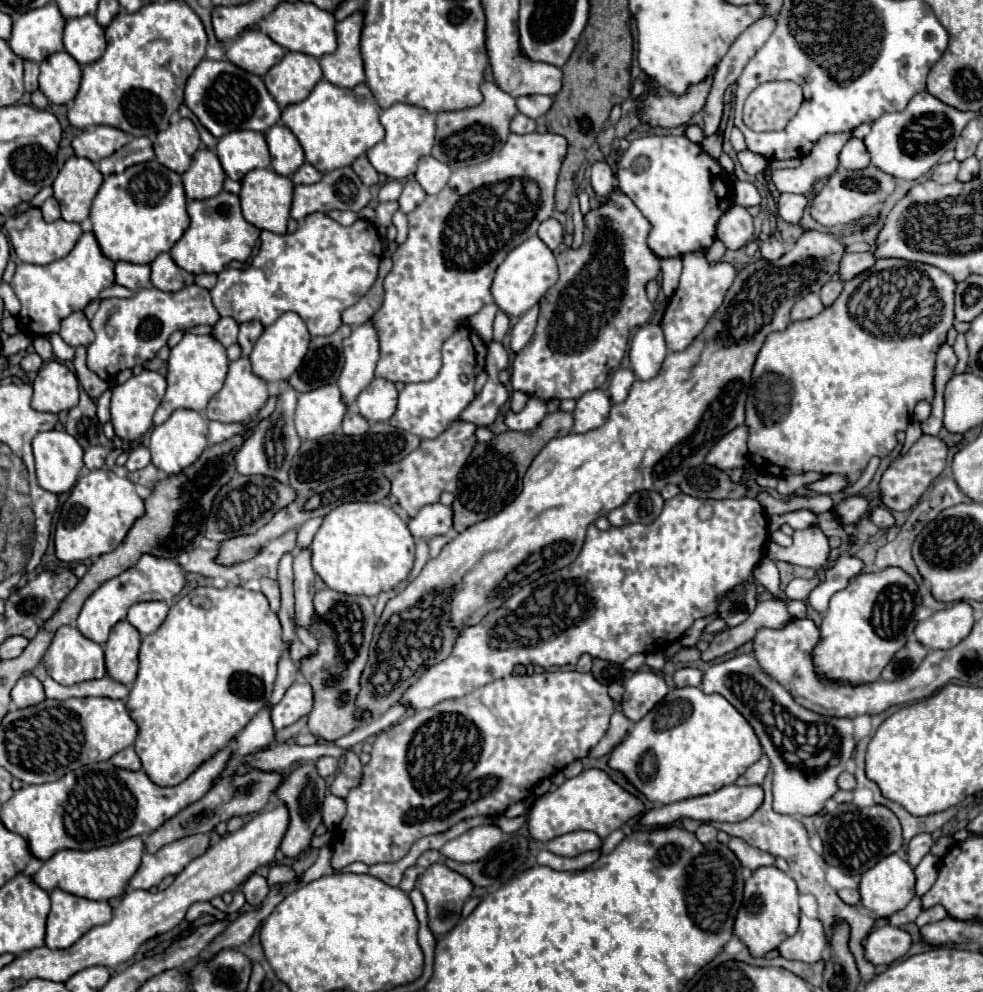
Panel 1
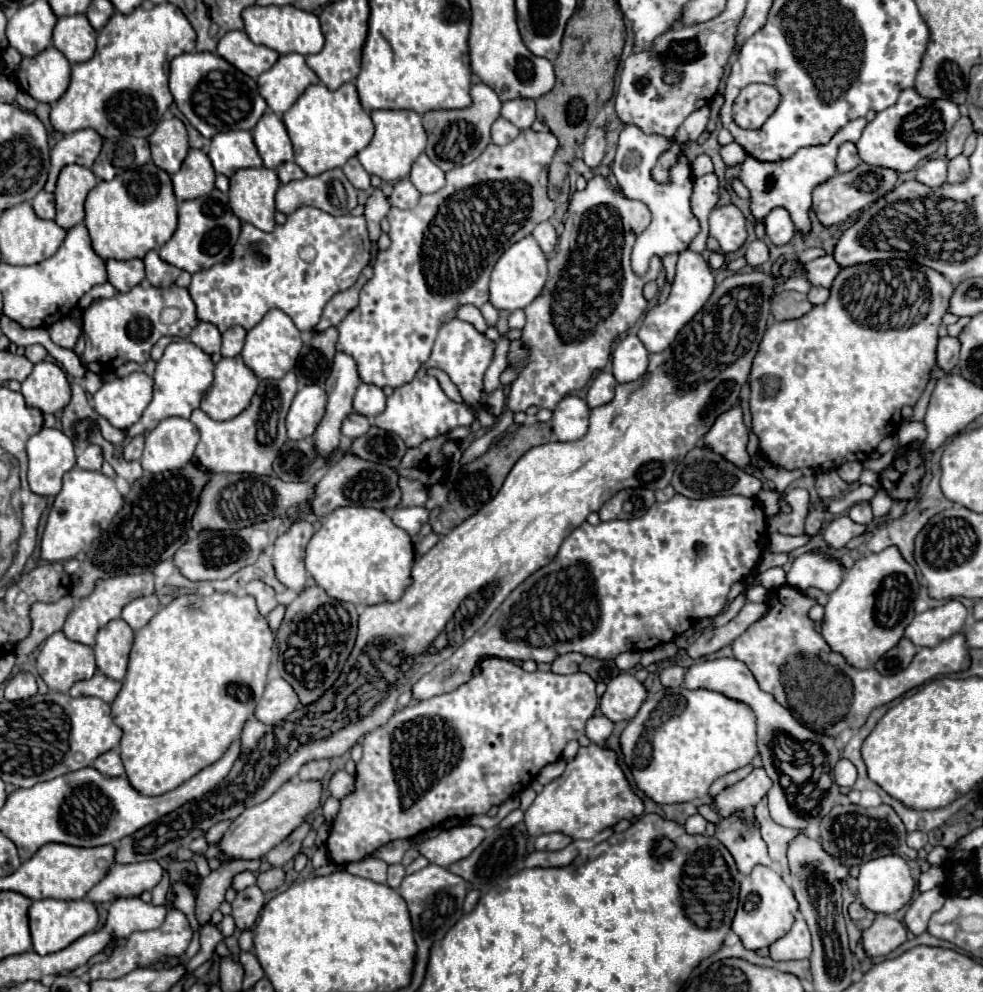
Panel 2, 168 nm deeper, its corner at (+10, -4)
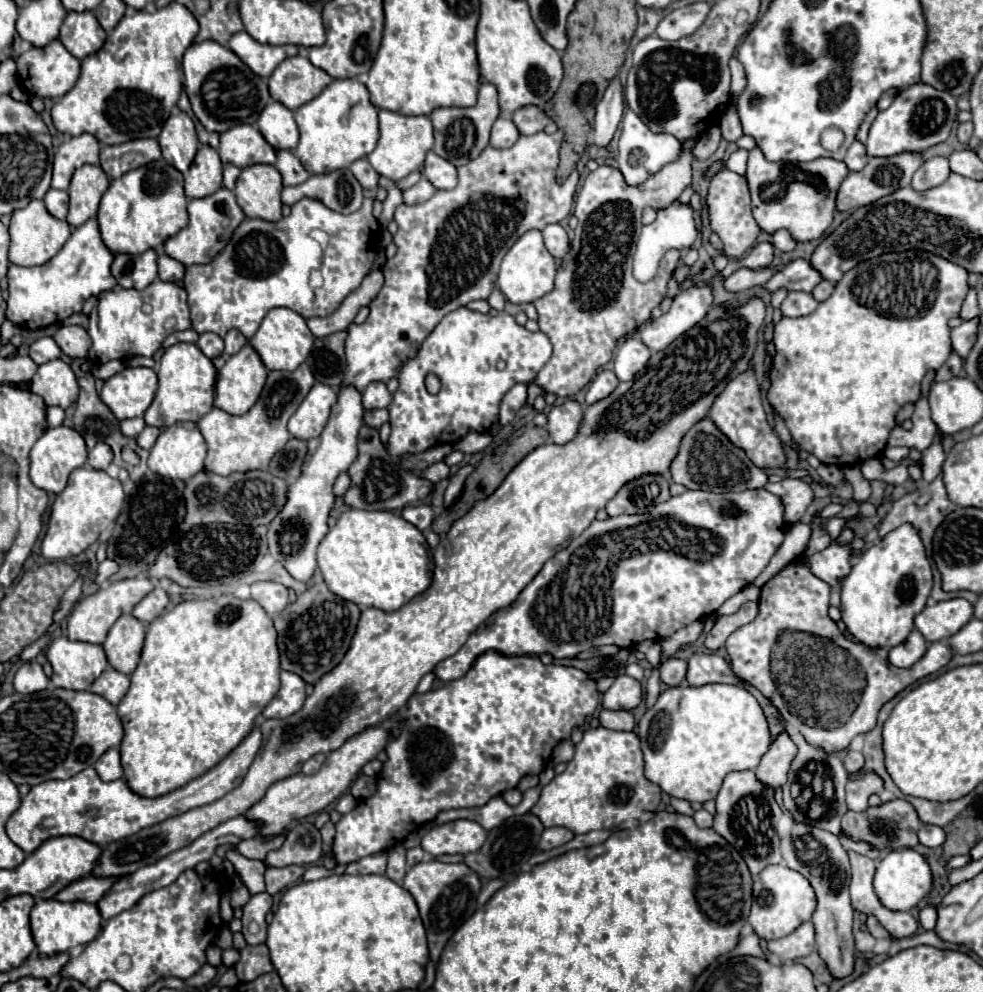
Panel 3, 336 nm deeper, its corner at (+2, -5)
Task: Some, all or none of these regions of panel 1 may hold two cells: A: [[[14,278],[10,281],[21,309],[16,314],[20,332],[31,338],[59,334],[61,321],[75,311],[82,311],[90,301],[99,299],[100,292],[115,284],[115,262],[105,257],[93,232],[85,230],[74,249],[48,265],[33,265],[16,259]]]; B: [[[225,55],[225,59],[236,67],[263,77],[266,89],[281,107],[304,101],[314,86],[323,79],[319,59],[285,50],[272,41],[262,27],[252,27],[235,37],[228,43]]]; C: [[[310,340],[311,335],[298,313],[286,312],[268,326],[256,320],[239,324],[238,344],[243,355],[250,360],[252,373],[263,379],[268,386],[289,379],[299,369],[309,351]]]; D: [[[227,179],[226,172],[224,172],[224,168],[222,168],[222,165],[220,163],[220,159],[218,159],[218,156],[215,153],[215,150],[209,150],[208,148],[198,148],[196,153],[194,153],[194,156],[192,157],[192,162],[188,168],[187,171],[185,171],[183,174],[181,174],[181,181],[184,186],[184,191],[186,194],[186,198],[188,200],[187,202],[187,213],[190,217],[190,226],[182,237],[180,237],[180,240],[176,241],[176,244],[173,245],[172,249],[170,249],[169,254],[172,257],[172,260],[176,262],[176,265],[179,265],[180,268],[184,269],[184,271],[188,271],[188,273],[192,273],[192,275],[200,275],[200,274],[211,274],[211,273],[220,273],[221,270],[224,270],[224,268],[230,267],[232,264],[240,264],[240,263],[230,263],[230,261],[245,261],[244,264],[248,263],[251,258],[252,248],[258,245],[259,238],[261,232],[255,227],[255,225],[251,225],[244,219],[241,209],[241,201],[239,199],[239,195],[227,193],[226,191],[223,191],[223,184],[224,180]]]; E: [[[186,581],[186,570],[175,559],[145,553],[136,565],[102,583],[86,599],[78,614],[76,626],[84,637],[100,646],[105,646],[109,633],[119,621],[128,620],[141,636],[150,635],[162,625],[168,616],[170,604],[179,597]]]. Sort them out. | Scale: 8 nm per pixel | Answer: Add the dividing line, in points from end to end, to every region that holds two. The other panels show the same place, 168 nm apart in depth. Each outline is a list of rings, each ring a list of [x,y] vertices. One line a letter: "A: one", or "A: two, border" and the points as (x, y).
A: one
B: two, border (287, 51), (275, 63), (263, 76)
C: two, border (265, 326), (255, 341), (246, 355)
D: two, border (222, 190), (207, 198), (188, 201)
E: two, border (171, 603), (163, 600), (136, 602), (127, 611), (126, 619)

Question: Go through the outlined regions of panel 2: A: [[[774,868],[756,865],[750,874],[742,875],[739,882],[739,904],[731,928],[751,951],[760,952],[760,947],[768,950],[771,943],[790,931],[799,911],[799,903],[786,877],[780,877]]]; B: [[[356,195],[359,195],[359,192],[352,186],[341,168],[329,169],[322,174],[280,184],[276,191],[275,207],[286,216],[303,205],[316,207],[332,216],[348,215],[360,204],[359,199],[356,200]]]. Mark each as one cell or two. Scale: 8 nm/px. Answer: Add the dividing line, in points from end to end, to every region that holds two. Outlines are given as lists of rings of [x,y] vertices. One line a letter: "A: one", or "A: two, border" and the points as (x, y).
A: one
B: one

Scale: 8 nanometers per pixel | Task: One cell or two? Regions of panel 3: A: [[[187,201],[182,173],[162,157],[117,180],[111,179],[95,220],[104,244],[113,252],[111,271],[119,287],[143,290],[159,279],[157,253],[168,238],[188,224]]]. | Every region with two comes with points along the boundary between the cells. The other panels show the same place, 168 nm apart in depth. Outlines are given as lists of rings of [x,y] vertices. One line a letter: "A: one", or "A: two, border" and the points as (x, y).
A: two, border (158, 250), (152, 248), (140, 253), (116, 253), (114, 255)

